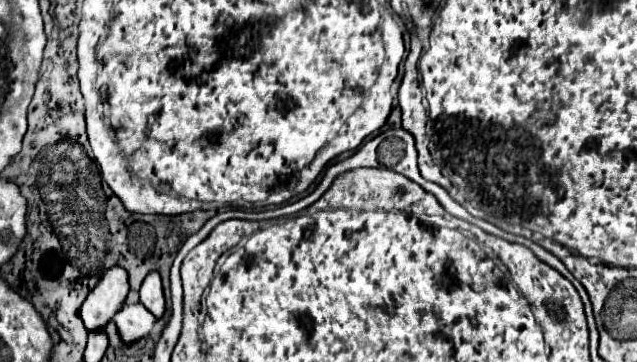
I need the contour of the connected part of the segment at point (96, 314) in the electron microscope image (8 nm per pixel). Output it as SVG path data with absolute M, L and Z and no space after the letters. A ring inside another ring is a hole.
M122 266L104 270L82 304L80 318L84 320L84 326L88 330L104 328L106 322L122 308L128 288L128 272Z

